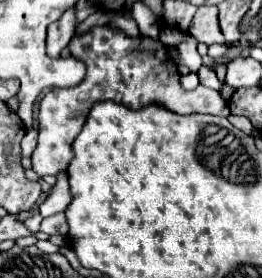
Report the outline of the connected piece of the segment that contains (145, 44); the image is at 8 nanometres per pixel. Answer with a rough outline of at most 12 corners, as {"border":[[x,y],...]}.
{"border":[[93,27],[69,43],[89,75],[39,107],[39,177],[65,171],[93,103],[229,115],[185,91],[161,41]]}

